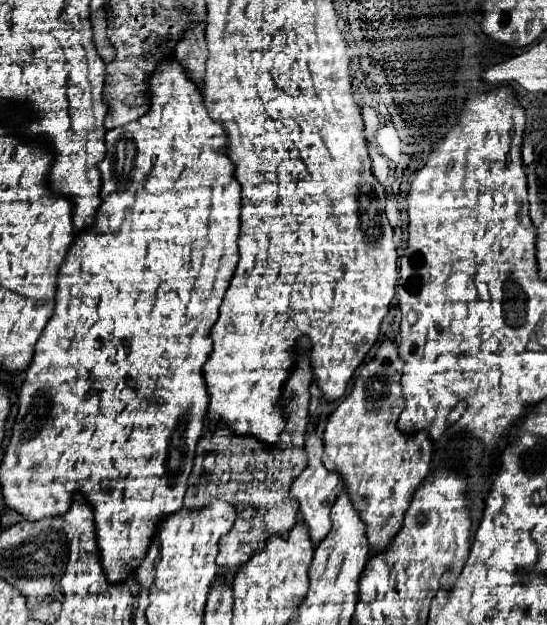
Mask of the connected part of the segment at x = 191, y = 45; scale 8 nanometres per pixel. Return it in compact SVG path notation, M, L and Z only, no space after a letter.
M199 23L189 35L185 35L183 41L177 43L175 59L183 65L189 79L197 83L197 87L203 87L203 75L205 75L205 61L207 61L207 43L205 43L205 25Z

